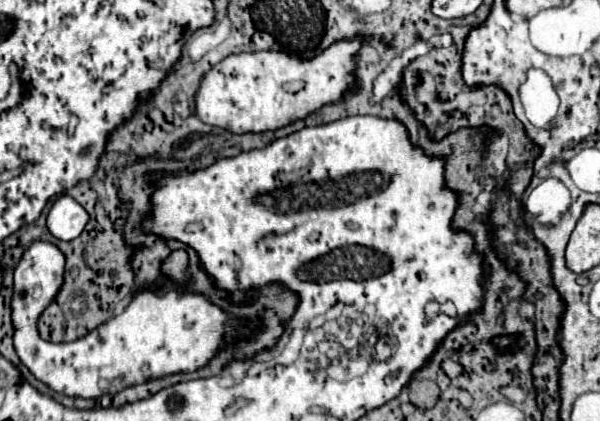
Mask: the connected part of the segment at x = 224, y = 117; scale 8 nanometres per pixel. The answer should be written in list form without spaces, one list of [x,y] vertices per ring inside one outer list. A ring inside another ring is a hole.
[[[363,37],[333,41],[313,59],[301,59],[281,51],[253,51],[225,57],[217,63],[201,81],[197,91],[197,117],[207,123],[221,127],[229,133],[261,133],[277,131],[289,123],[305,119],[313,111],[335,105],[343,93],[355,85],[355,55],[363,45]],[[303,79],[303,89],[293,91],[295,81]]]

